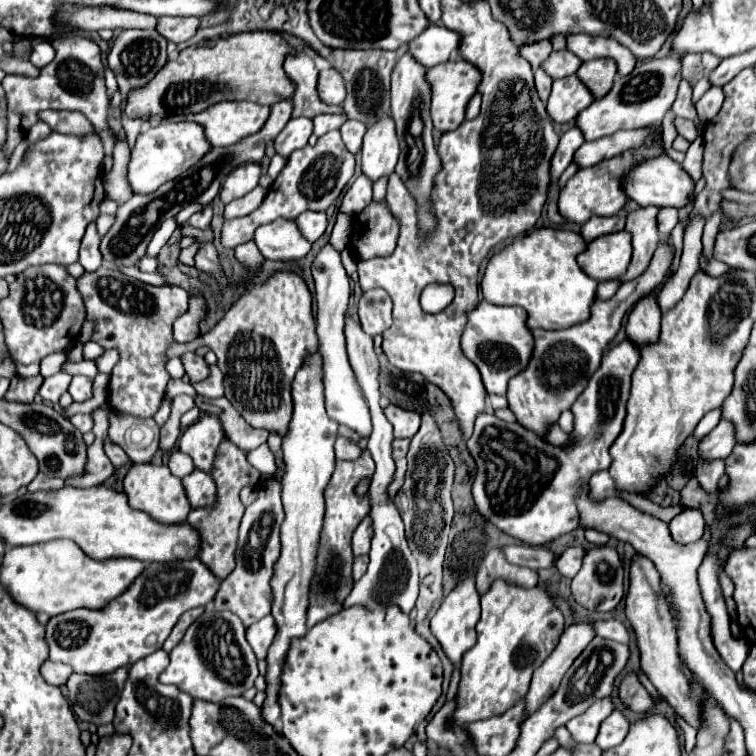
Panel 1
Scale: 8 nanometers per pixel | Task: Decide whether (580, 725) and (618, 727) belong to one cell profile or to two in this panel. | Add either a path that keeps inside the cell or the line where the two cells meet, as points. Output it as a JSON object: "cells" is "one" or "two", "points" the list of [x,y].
{"cells":"two","points":[[595,743],[597,734],[600,730],[601,722],[603,722],[605,718],[608,718],[611,715],[611,712],[614,712],[614,710]]}

